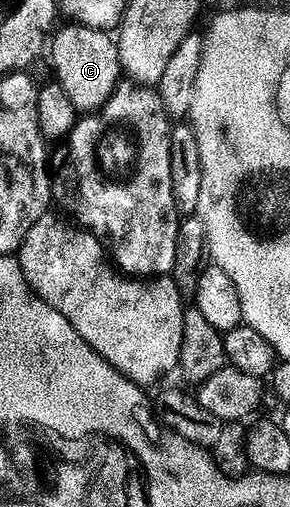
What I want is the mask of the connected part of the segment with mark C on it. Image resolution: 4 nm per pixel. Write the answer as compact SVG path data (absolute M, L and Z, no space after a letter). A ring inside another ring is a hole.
M66 22L58 26L51 36L47 47L47 59L53 62L52 78L63 85L71 105L75 105L78 113L97 111L111 97L123 72L117 40L108 30L100 27L88 27L82 23Z

